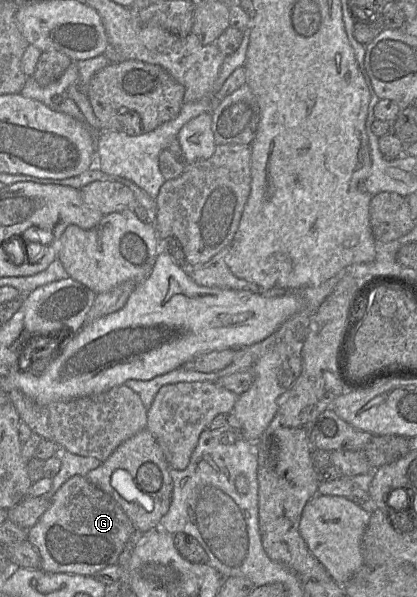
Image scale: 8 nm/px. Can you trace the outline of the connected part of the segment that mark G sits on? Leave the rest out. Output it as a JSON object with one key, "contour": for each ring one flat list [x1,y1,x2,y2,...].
{"contour":[[74,475,59,487,46,511,28,529,27,540,38,549,41,570,92,576,118,562,126,541,135,529,111,495,93,485,85,476]]}

